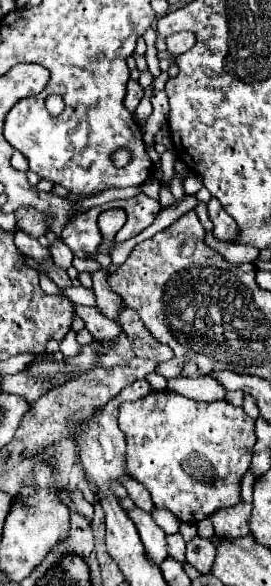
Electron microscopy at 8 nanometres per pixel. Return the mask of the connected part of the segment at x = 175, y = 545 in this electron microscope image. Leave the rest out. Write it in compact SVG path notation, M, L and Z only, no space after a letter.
M179 533L167 535L167 545L169 545L169 555L173 555L173 559L185 561L185 541Z

